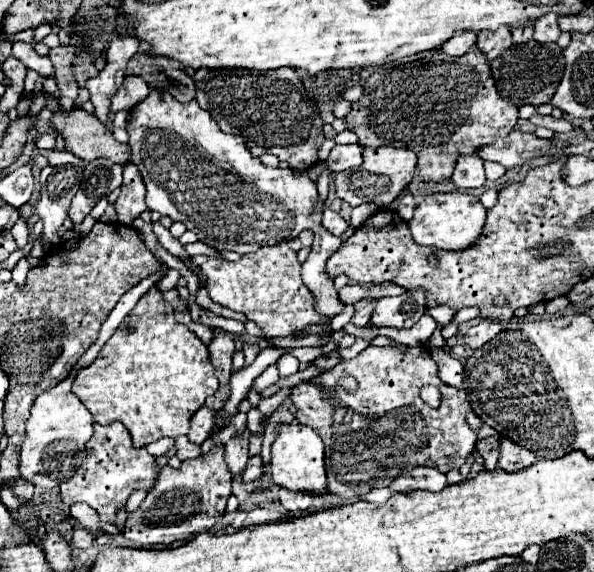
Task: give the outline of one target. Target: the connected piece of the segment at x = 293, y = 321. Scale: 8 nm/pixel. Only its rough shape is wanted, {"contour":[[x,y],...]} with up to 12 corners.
{"contour":[[285,241],[197,255],[215,303],[269,339],[323,321]]}

